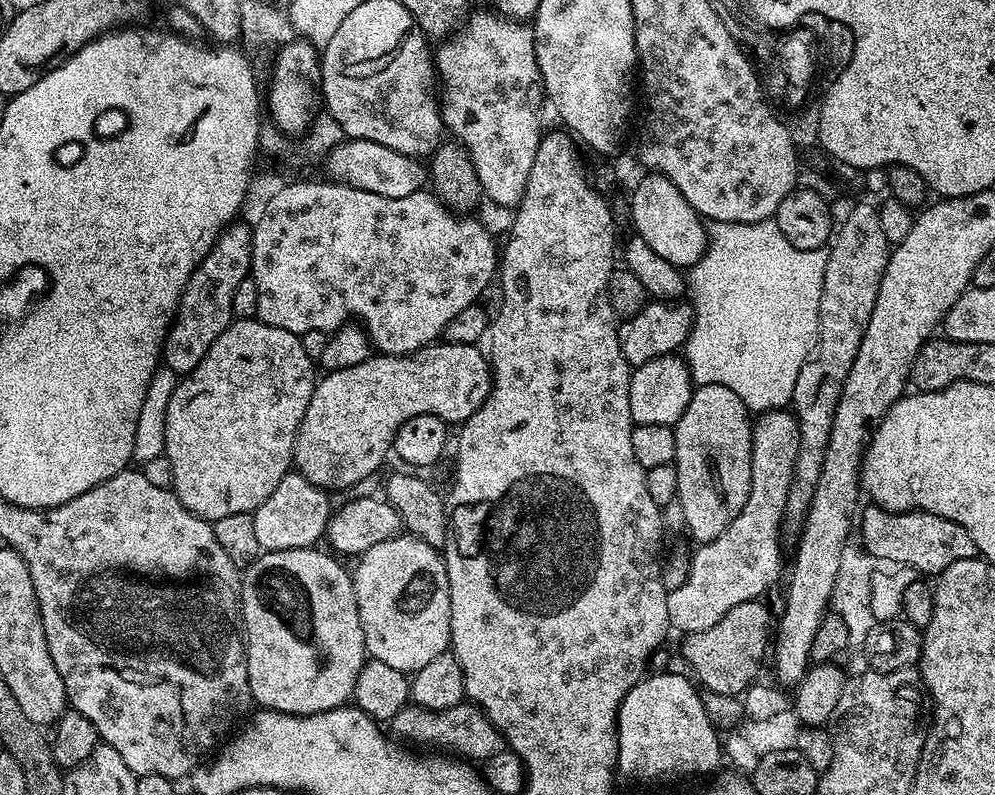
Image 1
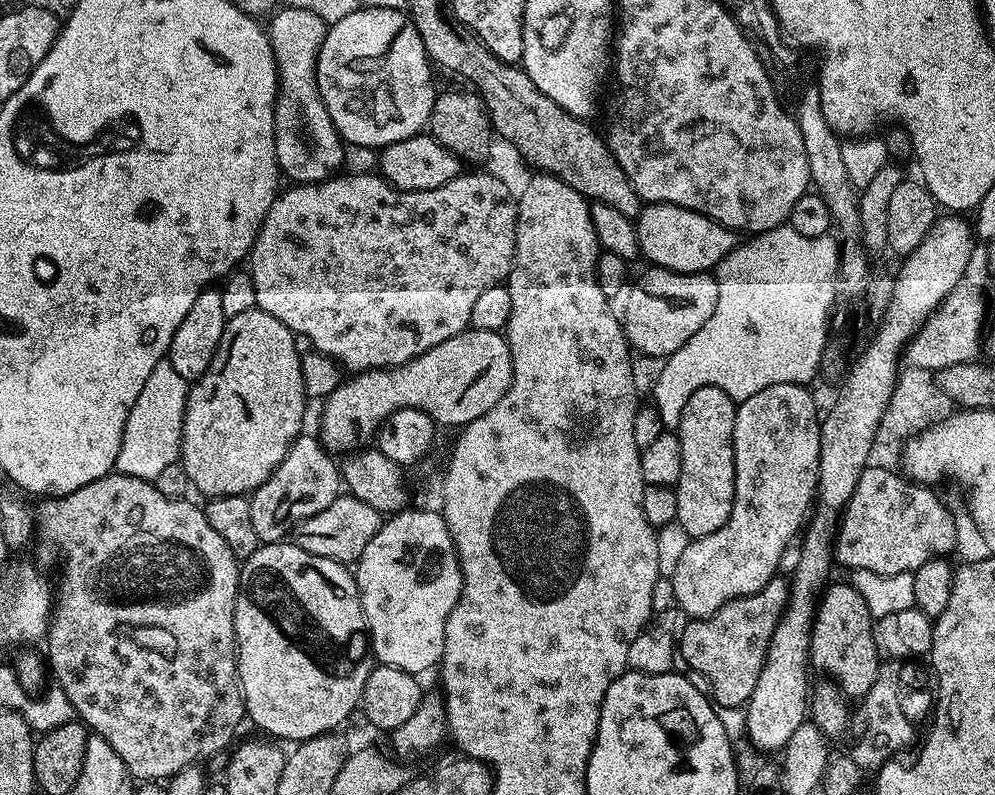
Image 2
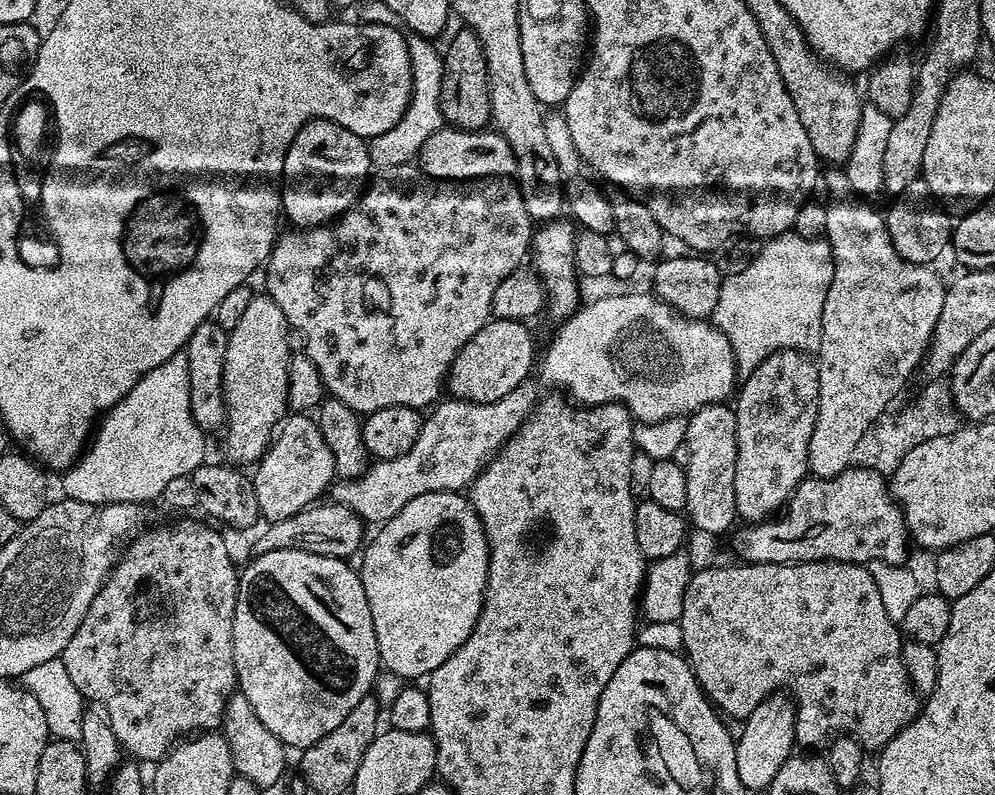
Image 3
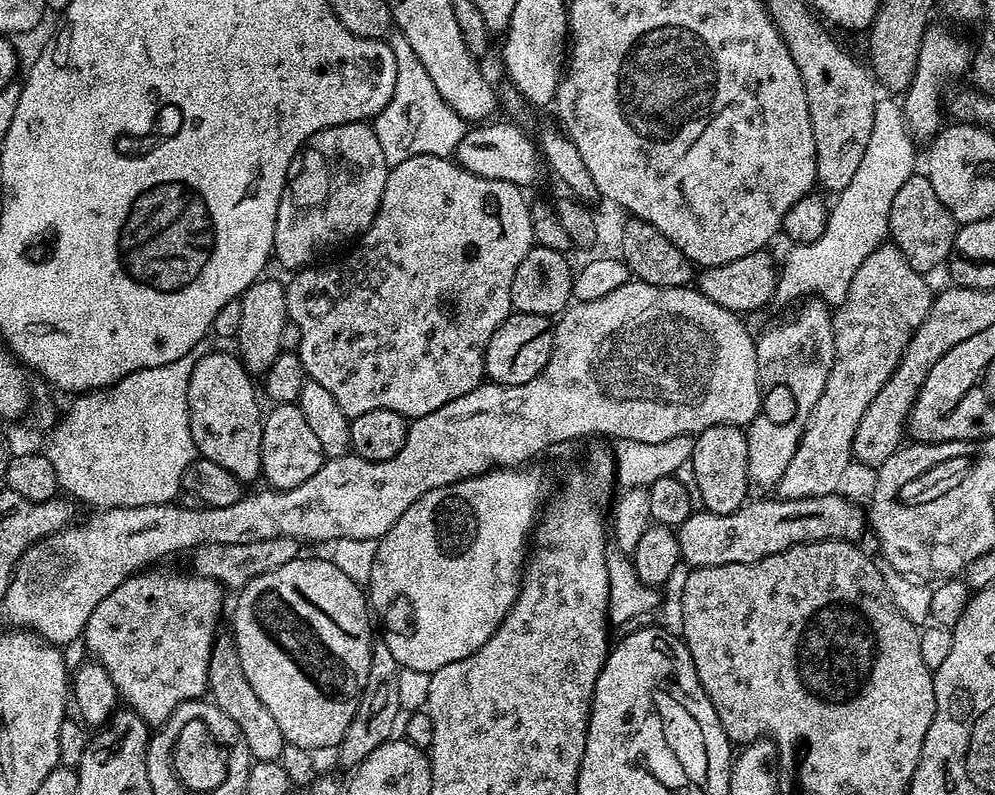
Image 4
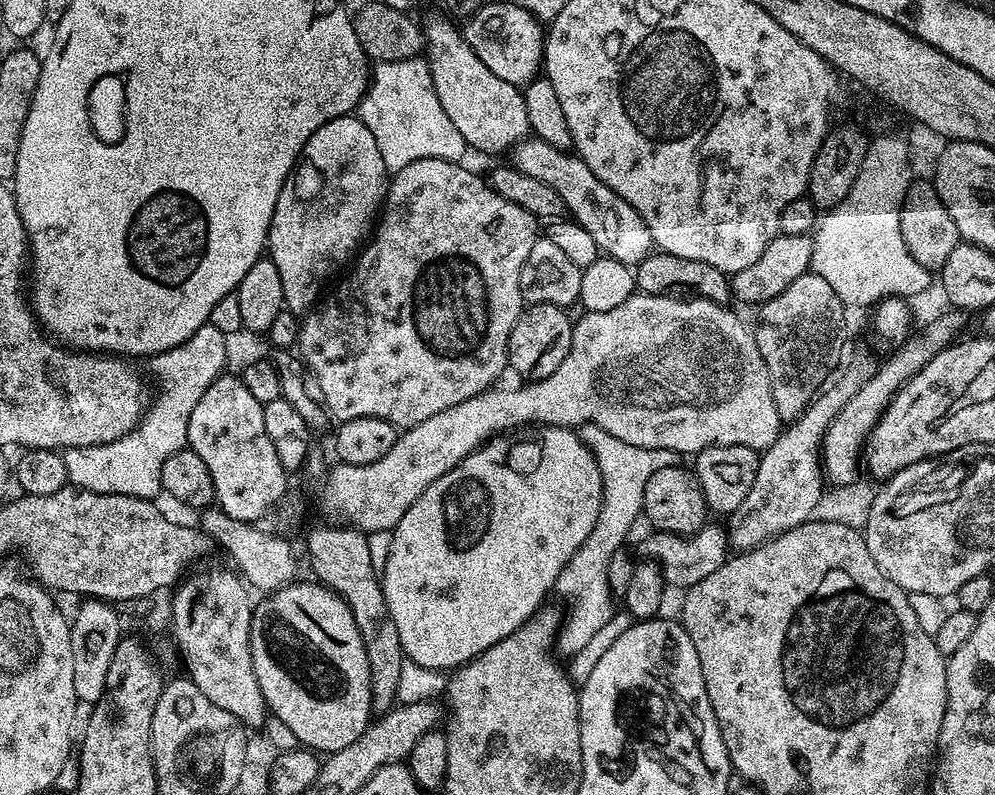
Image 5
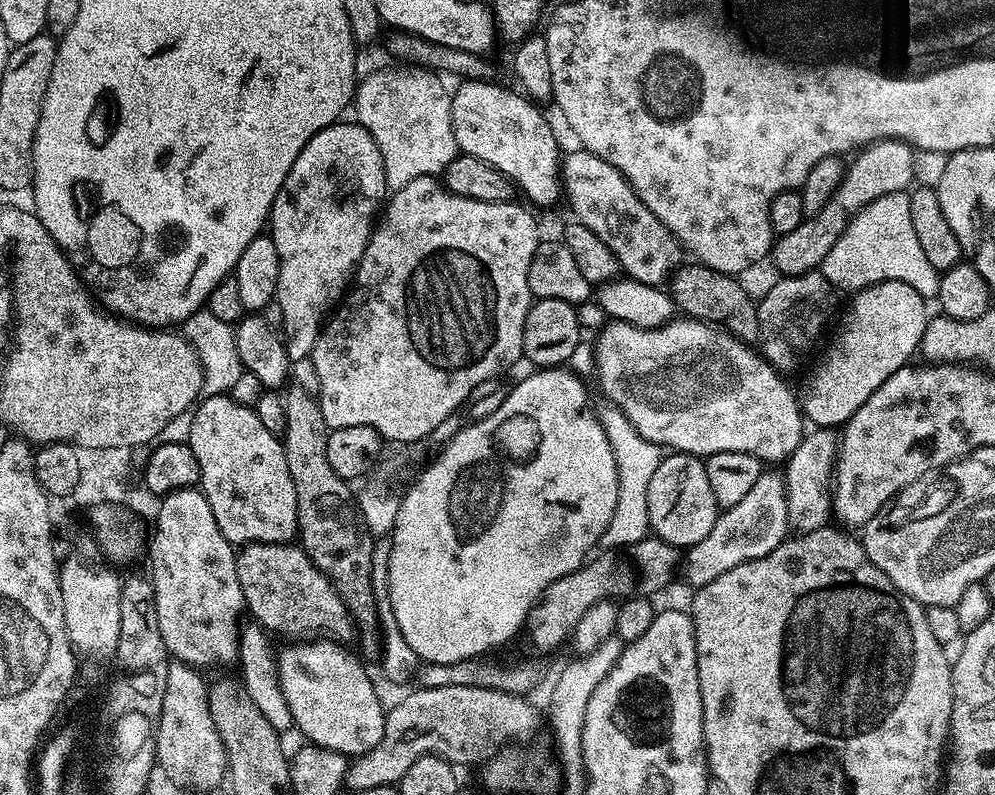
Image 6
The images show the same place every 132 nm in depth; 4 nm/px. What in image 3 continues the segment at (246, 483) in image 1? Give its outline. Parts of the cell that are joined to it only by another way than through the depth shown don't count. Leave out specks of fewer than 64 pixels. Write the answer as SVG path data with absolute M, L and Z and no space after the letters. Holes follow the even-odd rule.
M267 294L253 295L249 308L242 313L238 326L228 332L226 346L226 362L224 363L224 407L226 423L222 429L224 436L224 452L229 461L236 466L255 465L264 456L273 436L276 435L288 407L288 319L282 314L278 302L274 302Z

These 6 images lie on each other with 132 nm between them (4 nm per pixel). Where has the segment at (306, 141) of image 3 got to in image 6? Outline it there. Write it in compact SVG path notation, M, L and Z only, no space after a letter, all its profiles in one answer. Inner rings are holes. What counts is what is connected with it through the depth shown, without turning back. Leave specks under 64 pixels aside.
M337 122L318 130L318 134L314 134L314 138L302 146L302 154L294 158L294 166L290 166L290 174L286 174L286 182L272 203L270 235L278 249L280 263L274 299L278 306L282 306L282 339L289 361L292 362L307 361L311 357L321 328L353 283L356 267L360 264L377 223L378 213L390 192L378 142L374 142L374 138L361 124L344 123Z

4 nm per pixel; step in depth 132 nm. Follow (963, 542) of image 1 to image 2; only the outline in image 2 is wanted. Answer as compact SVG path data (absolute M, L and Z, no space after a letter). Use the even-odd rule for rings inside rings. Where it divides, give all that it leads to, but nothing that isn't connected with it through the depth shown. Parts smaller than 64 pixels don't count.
M870 466L858 478L858 486L839 517L835 563L847 570L874 570L874 574L889 576L913 573L926 562L947 557L947 552L956 548L956 520L932 492L929 485L913 482L899 471Z

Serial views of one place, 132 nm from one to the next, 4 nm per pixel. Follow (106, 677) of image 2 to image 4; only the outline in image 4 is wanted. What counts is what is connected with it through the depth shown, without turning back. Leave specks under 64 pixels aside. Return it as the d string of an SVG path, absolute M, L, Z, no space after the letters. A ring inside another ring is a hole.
M152 566L147 570L141 570L136 575L130 577L129 580L123 580L118 587L110 594L106 594L106 598L102 598L102 602L98 602L98 606L94 606L94 614L90 614L90 622L86 622L82 633L82 639L87 652L95 663L103 666L106 674L110 674L110 678L116 687L117 697L127 707L131 708L150 726L159 726L165 724L170 718L170 714L174 714L174 710L178 710L178 706L182 706L191 700L201 699L208 692L208 671L210 670L210 654L212 647L216 644L218 629L220 624L220 615L224 612L224 595L225 589L216 581L198 576L191 570L185 572L175 572L172 568L160 568L164 566Z

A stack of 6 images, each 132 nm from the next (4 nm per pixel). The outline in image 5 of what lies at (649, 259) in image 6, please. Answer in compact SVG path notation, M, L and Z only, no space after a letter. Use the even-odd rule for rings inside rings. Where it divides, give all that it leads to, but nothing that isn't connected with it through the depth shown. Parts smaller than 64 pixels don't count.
M529 135L511 149L510 163L522 174L530 174L530 178L538 178L538 182L546 182L546 186L558 190L558 198L562 198L567 215L580 224L590 238L594 238L605 257L635 266L653 251L652 235L638 210L634 210L626 198L618 198L606 182L598 182L598 178L594 178L594 170L590 170L590 166L571 151L555 148L550 146L550 142L542 142L537 136Z

